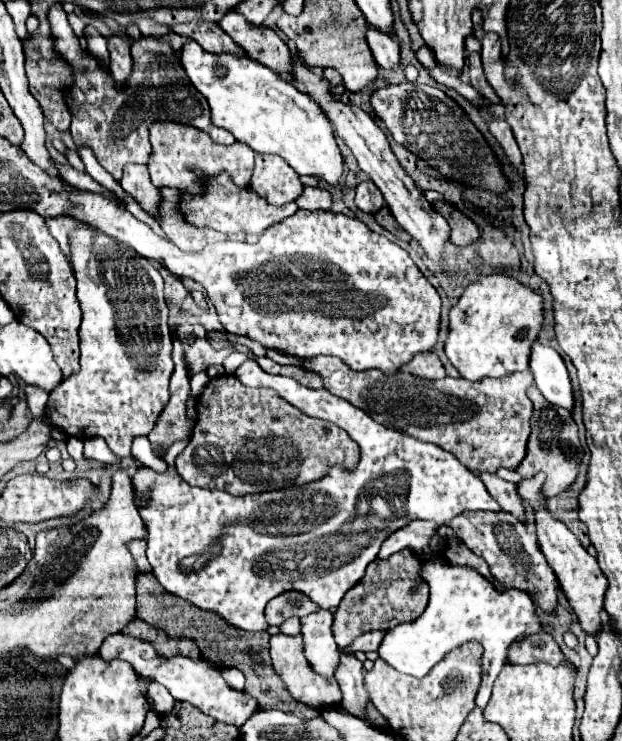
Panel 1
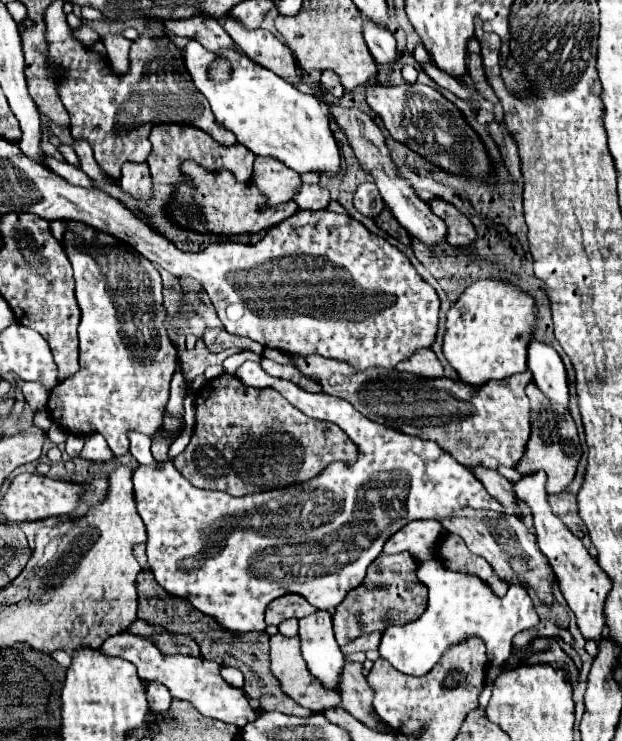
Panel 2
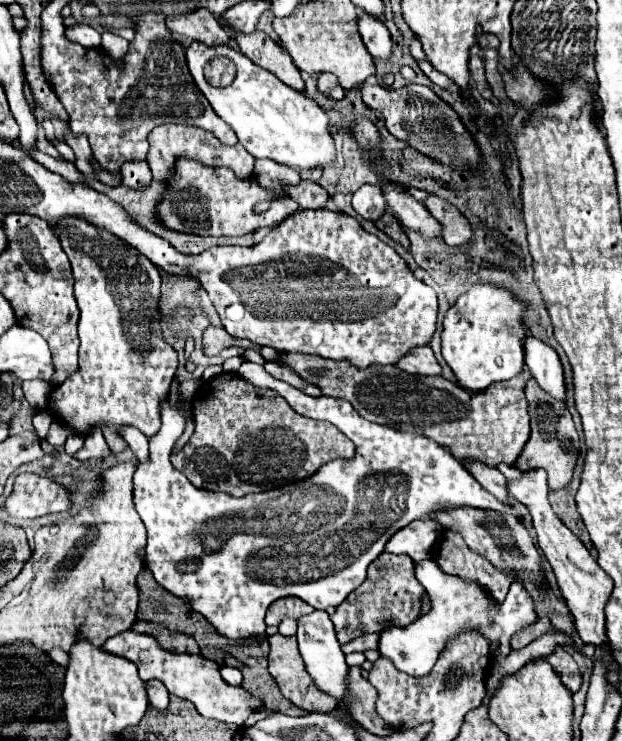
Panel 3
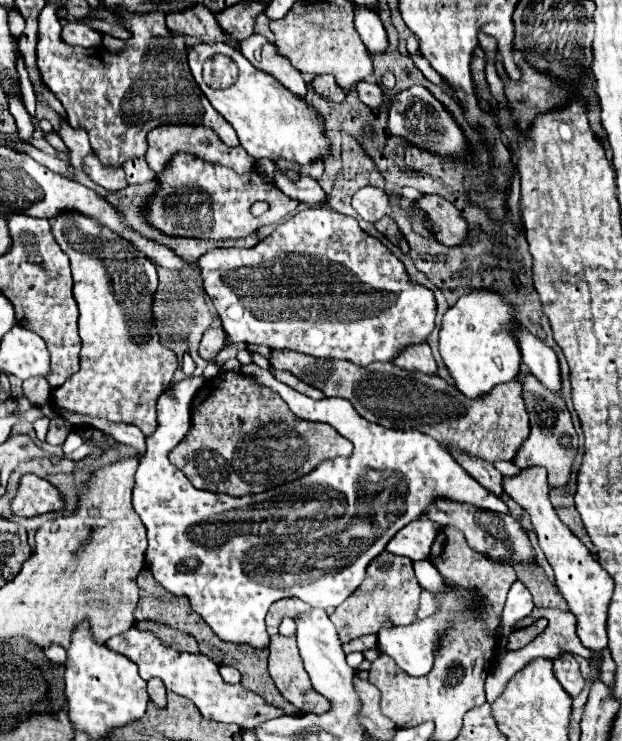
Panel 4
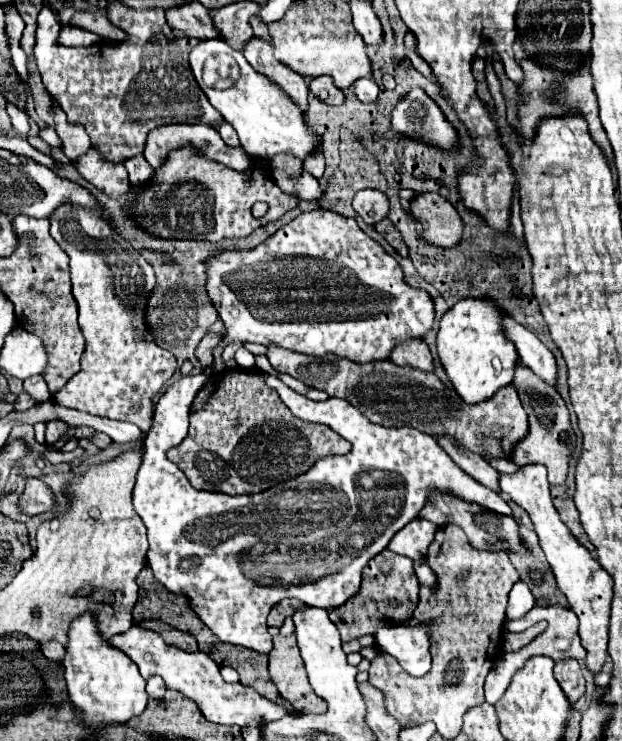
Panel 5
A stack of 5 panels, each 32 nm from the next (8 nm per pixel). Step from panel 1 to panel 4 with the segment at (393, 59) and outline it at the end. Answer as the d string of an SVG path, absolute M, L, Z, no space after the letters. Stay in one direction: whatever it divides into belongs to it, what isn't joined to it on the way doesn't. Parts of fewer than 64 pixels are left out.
M354 4L354 26L356 26L358 34L362 36L368 50L378 52L388 46L386 30L384 30L378 14L372 12L372 8L360 8L360 4Z

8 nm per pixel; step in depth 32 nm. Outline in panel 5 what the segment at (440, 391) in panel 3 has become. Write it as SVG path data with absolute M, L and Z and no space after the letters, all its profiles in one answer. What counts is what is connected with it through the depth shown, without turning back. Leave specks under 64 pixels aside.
M276 344L268 346L266 358L270 360L274 370L290 374L292 378L300 376L300 382L316 390L324 390L334 398L350 402L376 424L390 428L412 426L430 436L448 434L456 438L460 446L476 454L508 458L516 442L522 440L528 432L528 418L512 384L500 388L494 398L470 406L460 400L460 396L452 388L446 388L434 376L434 372L396 366L390 360L356 364L352 360L344 360L342 356L308 356L302 352L288 352L286 348L276 348Z

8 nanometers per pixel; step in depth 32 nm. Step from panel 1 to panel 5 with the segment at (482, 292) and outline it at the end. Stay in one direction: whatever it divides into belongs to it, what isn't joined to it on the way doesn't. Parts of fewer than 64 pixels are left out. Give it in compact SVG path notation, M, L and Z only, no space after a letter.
M464 298L440 320L436 336L438 358L454 390L466 404L480 404L490 400L500 390L500 386L512 382L518 354L514 344L502 332L502 316L504 312L496 306L494 300Z

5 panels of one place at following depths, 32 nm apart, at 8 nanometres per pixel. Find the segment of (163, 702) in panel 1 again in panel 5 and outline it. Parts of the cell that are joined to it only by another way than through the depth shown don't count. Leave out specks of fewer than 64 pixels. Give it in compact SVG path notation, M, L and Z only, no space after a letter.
M150 676L150 678L146 680L146 692L148 692L150 696L154 696L154 698L162 698L164 692L166 692L164 680L162 680L160 676Z

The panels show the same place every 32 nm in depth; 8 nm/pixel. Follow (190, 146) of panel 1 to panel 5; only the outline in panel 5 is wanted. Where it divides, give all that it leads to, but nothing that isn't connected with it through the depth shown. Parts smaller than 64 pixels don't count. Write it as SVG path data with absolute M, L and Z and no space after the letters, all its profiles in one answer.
M168 124L168 126L160 126L160 128L154 128L150 134L148 134L148 140L146 140L146 146L144 146L144 156L146 160L150 162L150 166L156 170L164 156L170 152L170 150L176 150L176 148L182 148L186 144L192 144L196 146L198 150L202 150L202 154L206 154L208 158L216 160L216 162L222 162L238 172L244 172L250 164L250 156L244 152L244 148L230 148L224 144L224 140L220 138L220 134L216 130L212 130L210 126L204 126L204 124Z

